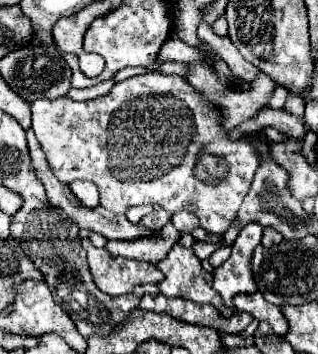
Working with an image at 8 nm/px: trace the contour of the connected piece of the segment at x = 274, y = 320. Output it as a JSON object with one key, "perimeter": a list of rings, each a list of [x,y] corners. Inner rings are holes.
{"perimeter":[[[240,293],[234,297],[232,301],[236,305],[236,309],[241,312],[252,313],[252,317],[256,317],[258,321],[268,321],[270,327],[274,329],[274,333],[284,335],[286,333],[286,319],[280,311],[280,307],[270,305],[262,293]]]}

